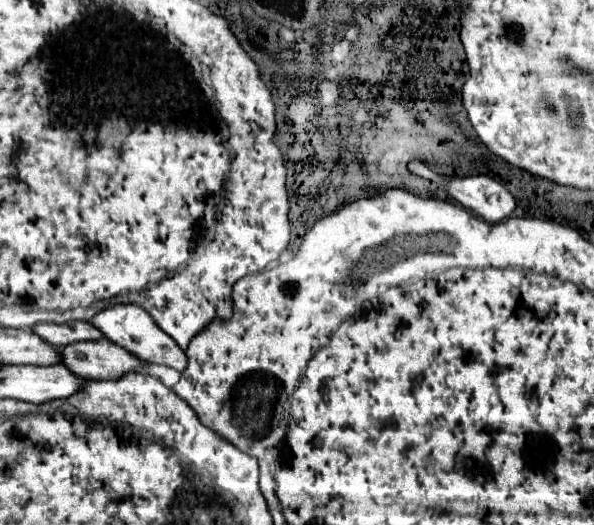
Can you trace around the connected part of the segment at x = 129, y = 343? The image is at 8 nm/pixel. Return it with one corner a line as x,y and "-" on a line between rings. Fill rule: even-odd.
137,304
113,306
109,310
103,310
103,312
99,312
93,318
93,324
105,334
105,338
109,338
115,344
123,346
125,350
129,350
131,354
135,354
143,362
149,362
149,364
165,364
165,366
171,366
171,368
175,368
179,372
183,372
185,366
187,366
187,356
177,346
177,342
173,342
173,338
169,338
169,334
165,334
153,322
153,318
141,306
137,306

